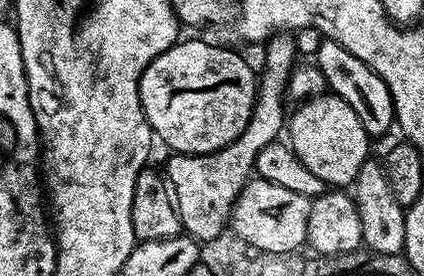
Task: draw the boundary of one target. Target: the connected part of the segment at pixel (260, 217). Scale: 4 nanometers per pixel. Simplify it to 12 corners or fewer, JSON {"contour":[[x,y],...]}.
{"contour":[[254,177],[231,232],[264,255],[307,242],[313,200]]}

